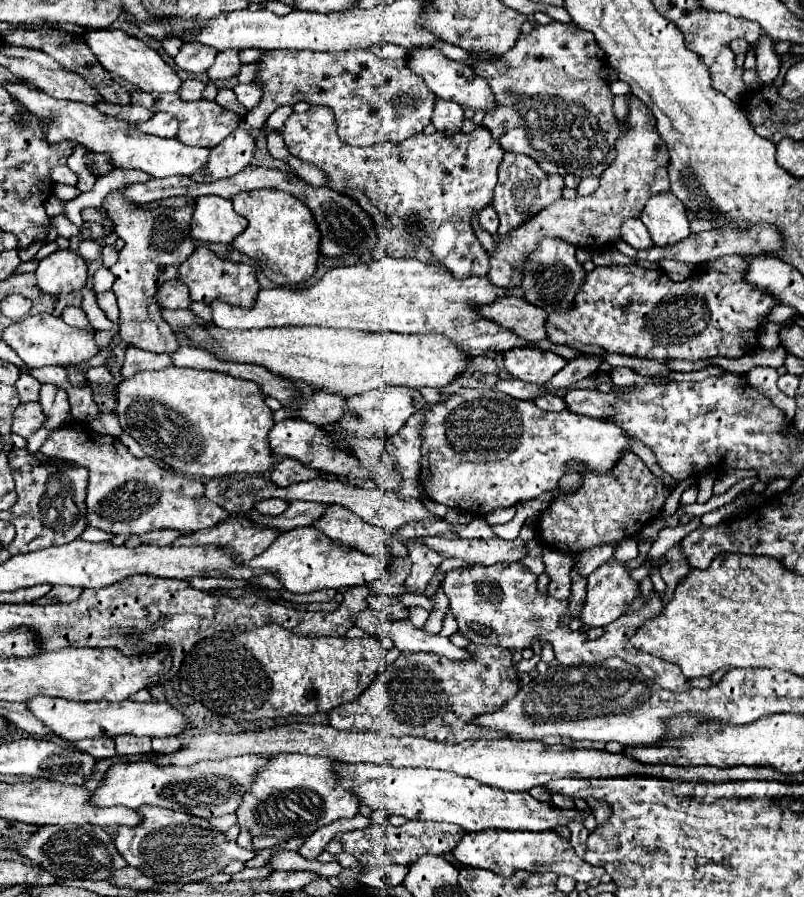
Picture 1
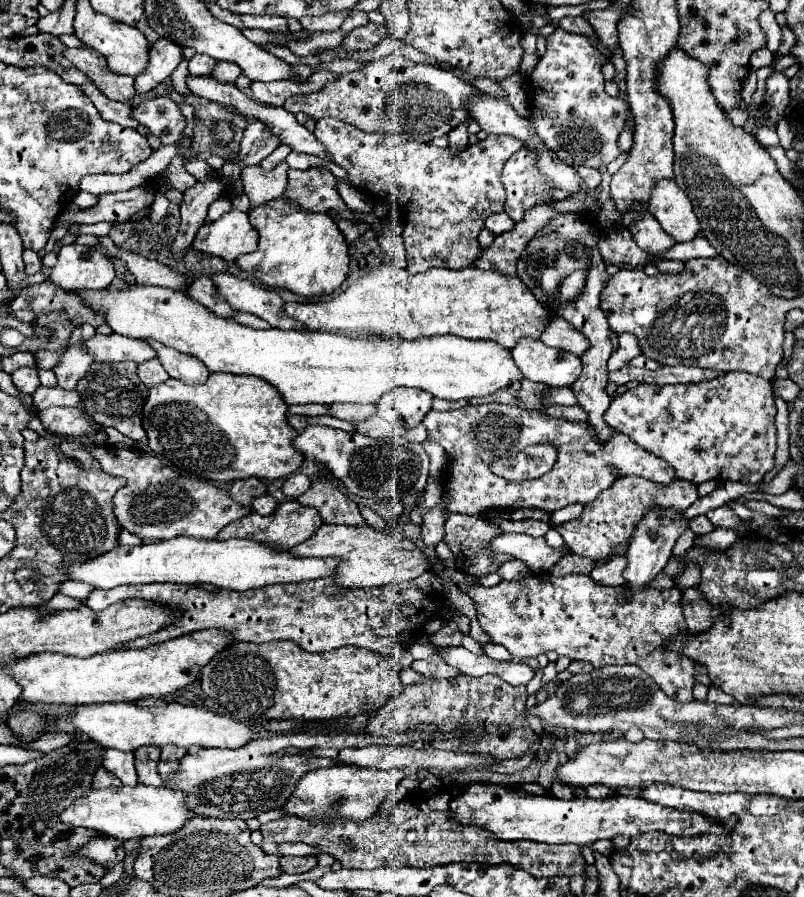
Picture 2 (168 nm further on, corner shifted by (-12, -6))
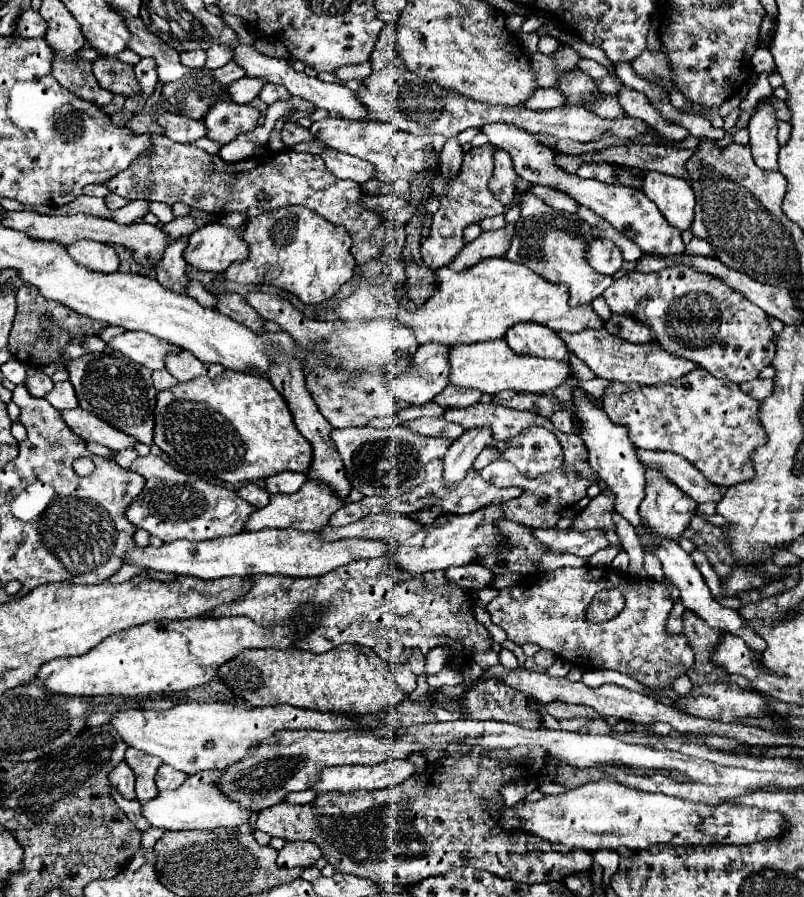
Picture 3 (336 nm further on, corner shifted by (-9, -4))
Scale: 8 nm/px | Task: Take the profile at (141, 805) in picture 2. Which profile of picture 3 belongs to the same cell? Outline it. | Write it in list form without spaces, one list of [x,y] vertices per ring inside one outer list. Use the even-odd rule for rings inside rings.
[[[201,771],[175,789],[175,791],[159,791],[155,799],[143,805],[143,817],[153,825],[153,827],[165,827],[169,831],[179,831],[179,829],[217,829],[217,827],[229,827],[237,829],[245,823],[249,823],[251,815],[257,813],[253,809],[241,807],[237,801],[229,799],[223,791],[217,787],[217,779],[221,777],[221,771]]]

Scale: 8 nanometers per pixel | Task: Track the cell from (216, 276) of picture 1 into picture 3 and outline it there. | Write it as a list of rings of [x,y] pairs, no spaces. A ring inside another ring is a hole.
[[[249,293],[245,299],[263,319],[277,321],[281,325],[281,329],[285,329],[289,335],[293,335],[293,339],[297,339],[297,343],[301,343],[301,347],[309,347],[309,351],[321,351],[321,355],[333,355],[333,359],[341,359],[341,363],[345,363],[345,371],[329,371],[329,367],[317,367],[317,371],[309,371],[309,375],[305,375],[307,391],[311,393],[311,397],[317,403],[323,417],[335,429],[365,427],[375,417],[389,417],[389,415],[395,415],[401,409],[409,407],[409,403],[405,403],[405,401],[397,403],[395,395],[391,393],[389,381],[385,379],[385,371],[381,371],[381,367],[385,367],[385,363],[393,363],[393,359],[399,359],[401,355],[413,355],[417,351],[417,341],[415,341],[413,331],[407,325],[403,325],[401,321],[371,319],[371,321],[329,321],[327,323],[327,321],[315,321],[315,319],[305,317],[281,295]]]

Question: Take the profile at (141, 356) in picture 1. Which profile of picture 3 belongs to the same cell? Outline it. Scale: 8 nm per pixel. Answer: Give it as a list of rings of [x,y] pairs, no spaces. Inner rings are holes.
[[[163,369],[163,371],[153,371],[153,383],[159,387],[159,391],[165,391],[175,387],[179,381],[167,369]]]

